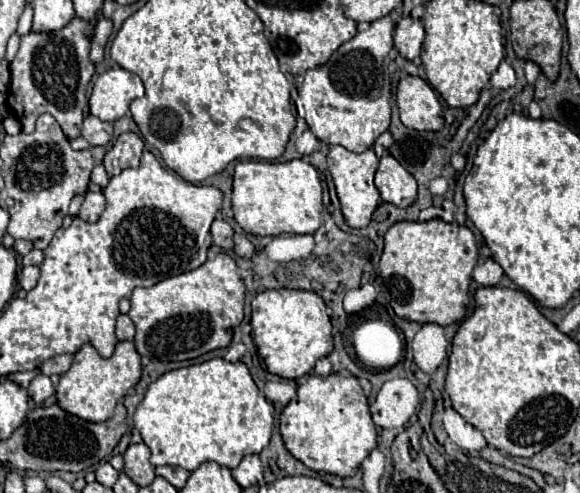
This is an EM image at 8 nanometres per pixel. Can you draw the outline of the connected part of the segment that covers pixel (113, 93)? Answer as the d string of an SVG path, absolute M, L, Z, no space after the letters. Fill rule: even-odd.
M114 66L98 76L90 94L90 114L98 116L104 122L114 122L128 112L128 106L134 98L144 96L142 80Z

